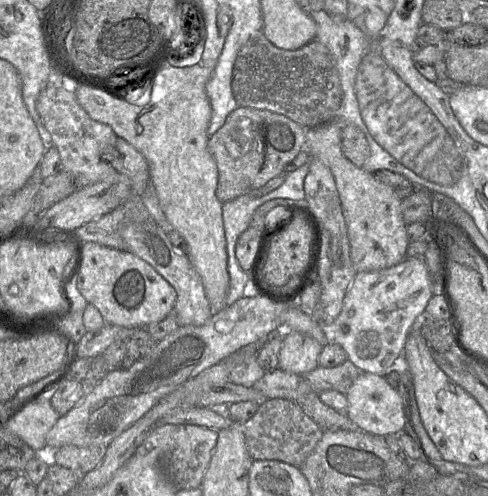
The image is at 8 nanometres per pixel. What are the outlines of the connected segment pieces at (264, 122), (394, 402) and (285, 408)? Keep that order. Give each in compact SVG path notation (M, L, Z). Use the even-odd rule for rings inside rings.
M238 106L230 112L224 124L211 136L207 148L216 161L218 183L216 196L221 203L258 189L285 171L285 167L305 149L306 129L291 119L268 110Z
M363 372L346 394L348 408L346 415L363 431L374 435L397 435L404 431L407 422L407 408L403 397L385 377Z
M270 398L259 405L256 414L242 424L251 460L278 460L299 467L315 449L324 430L293 400Z

